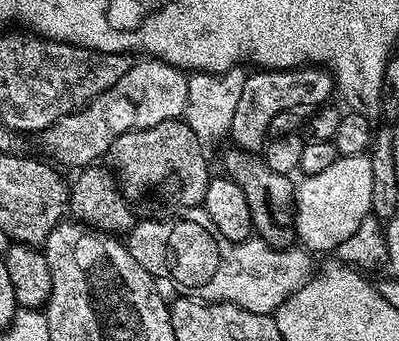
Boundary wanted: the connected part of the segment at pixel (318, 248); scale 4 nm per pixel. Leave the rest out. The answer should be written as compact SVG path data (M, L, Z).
M367 153L338 156L334 164L320 173L314 173L303 177L297 183L296 201L294 203L295 214L293 222L296 225L297 239L313 253L335 251L343 241L358 230L362 220L368 218L372 211L373 202L373 176L371 173L372 157Z

